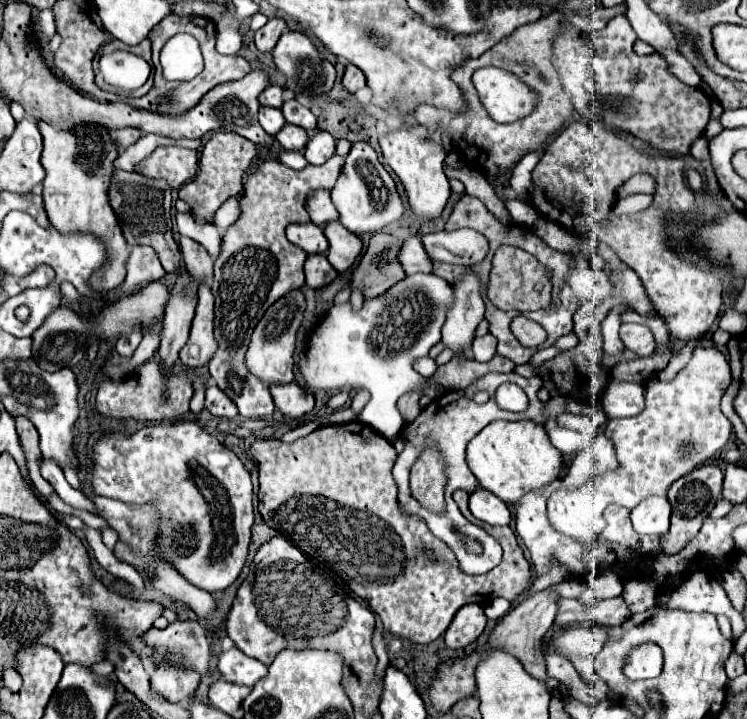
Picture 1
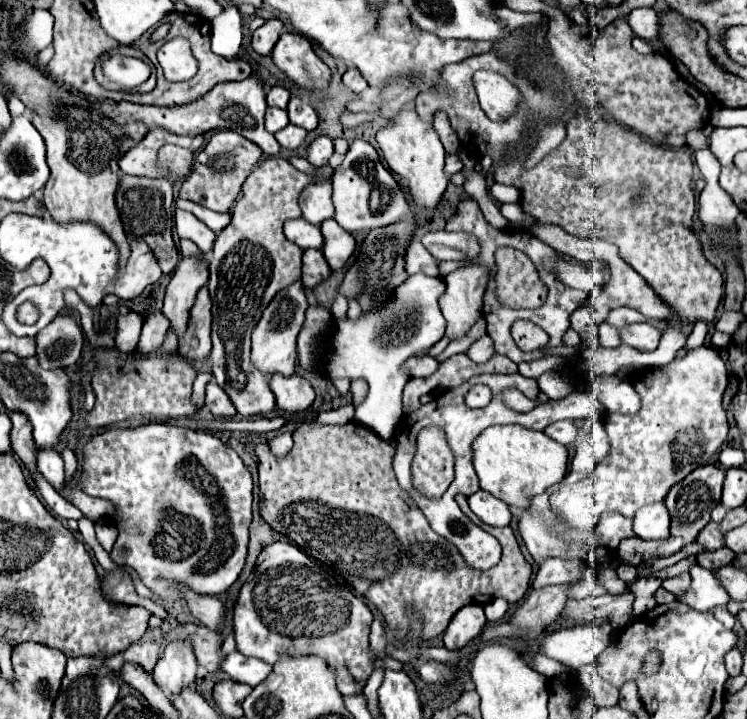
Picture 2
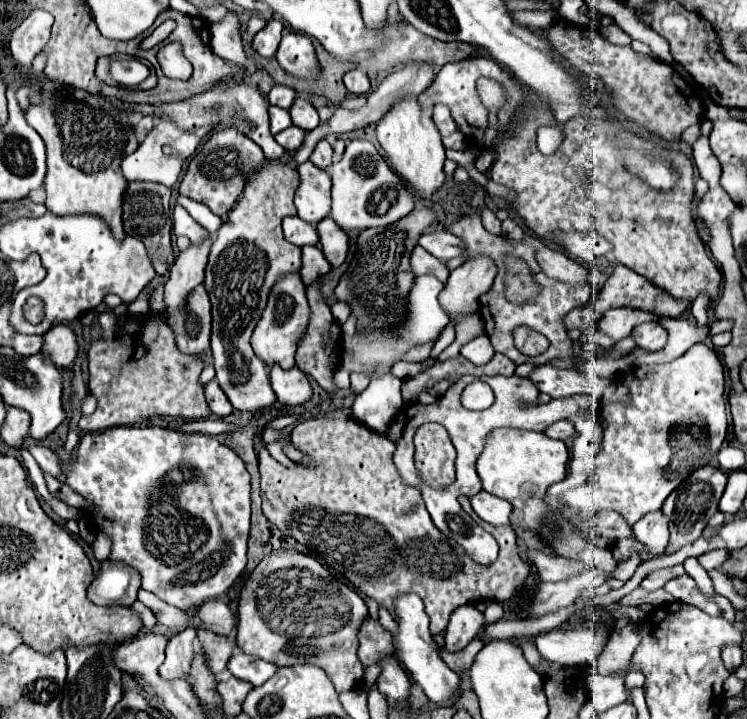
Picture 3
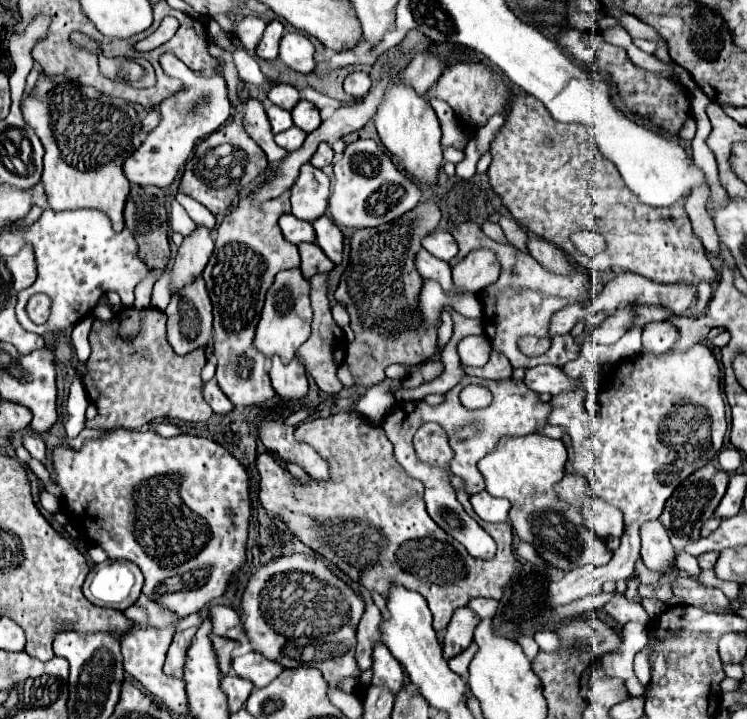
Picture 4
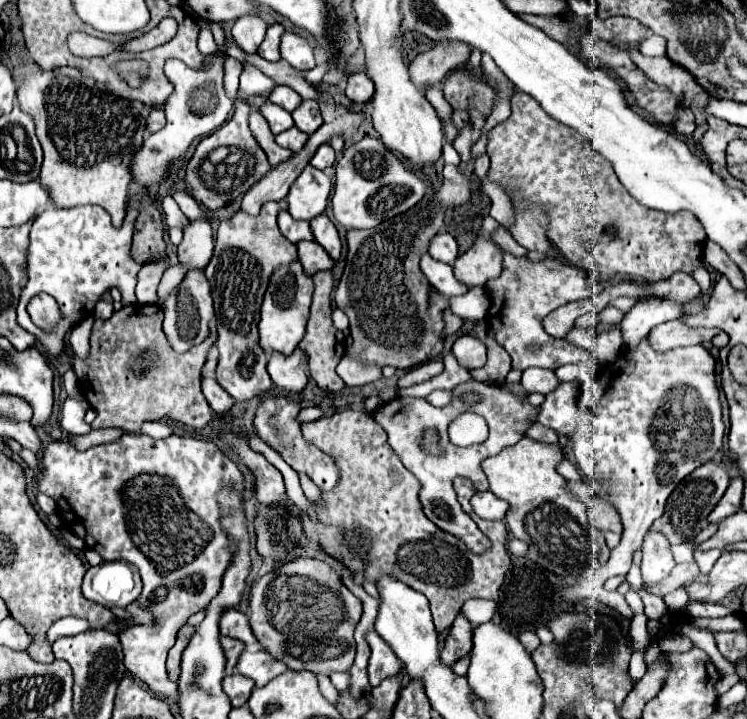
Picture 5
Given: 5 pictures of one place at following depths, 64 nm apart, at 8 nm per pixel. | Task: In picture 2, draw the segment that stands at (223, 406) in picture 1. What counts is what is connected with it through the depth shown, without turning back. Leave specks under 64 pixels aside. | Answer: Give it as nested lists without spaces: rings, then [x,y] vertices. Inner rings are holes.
[[[212,380],[206,386],[206,406],[214,414],[214,418],[232,418],[236,414],[234,404],[226,396],[226,392]]]

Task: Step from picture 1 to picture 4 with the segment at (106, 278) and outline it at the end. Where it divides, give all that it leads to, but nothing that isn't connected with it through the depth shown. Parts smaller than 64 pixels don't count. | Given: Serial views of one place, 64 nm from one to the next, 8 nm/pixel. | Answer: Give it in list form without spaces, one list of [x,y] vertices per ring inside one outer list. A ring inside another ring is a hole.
[[[40,74],[34,88],[22,98],[22,114],[24,120],[38,134],[46,154],[44,154],[44,172],[42,184],[48,196],[48,204],[52,210],[76,210],[76,208],[96,208],[110,216],[116,232],[124,228],[124,204],[130,190],[130,182],[126,182],[122,164],[140,142],[140,122],[132,122],[128,114],[114,106],[110,96],[96,92],[92,86],[84,86],[80,82],[72,82],[66,76],[46,76]]]

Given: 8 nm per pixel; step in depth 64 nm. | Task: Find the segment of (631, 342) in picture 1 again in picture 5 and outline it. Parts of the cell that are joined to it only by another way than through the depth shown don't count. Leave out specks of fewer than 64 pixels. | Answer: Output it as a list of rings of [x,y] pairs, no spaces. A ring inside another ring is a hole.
[[[670,320],[660,326],[656,326],[650,332],[650,344],[656,350],[672,350],[680,346],[692,346],[692,344],[706,344],[716,336],[718,328],[692,328],[684,324],[682,320]]]

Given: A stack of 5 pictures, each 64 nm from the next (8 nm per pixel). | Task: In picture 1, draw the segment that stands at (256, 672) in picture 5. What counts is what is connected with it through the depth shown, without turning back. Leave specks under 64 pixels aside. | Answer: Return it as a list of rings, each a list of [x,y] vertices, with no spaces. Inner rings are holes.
[[[232,648],[232,650],[220,654],[218,670],[222,672],[224,680],[228,680],[228,682],[254,686],[260,678],[266,676],[268,666],[262,664],[260,660],[252,660],[252,658],[244,656],[238,648]]]

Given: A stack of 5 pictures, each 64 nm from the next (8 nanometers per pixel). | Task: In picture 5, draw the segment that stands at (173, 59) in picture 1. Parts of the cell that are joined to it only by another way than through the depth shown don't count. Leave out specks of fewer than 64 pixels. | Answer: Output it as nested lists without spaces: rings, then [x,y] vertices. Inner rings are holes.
[[[222,54],[210,56],[208,66],[202,70],[192,70],[180,60],[168,60],[164,66],[164,72],[166,72],[168,80],[174,84],[174,94],[164,104],[168,122],[166,122],[164,130],[156,132],[148,140],[144,140],[142,148],[136,152],[136,158],[132,160],[134,182],[138,182],[142,186],[160,182],[166,176],[170,162],[180,158],[188,150],[188,146],[194,138],[208,136],[210,132],[220,128],[228,120],[230,110],[234,108],[232,100],[226,94],[224,82],[222,82],[222,78],[224,78],[224,56]]]

